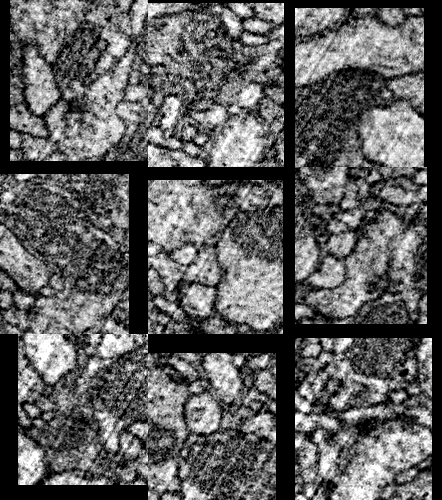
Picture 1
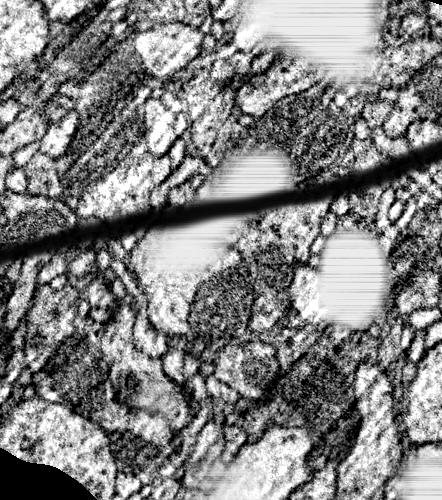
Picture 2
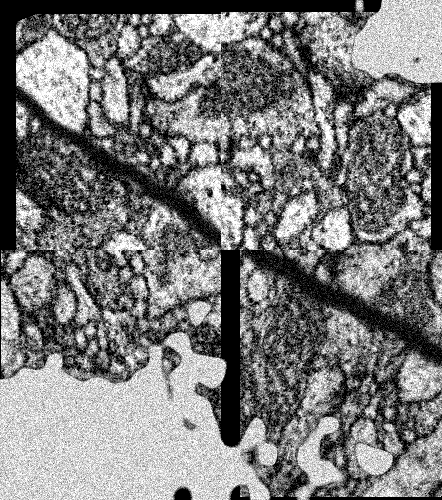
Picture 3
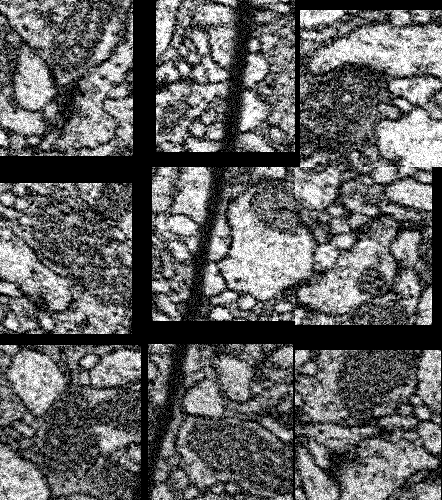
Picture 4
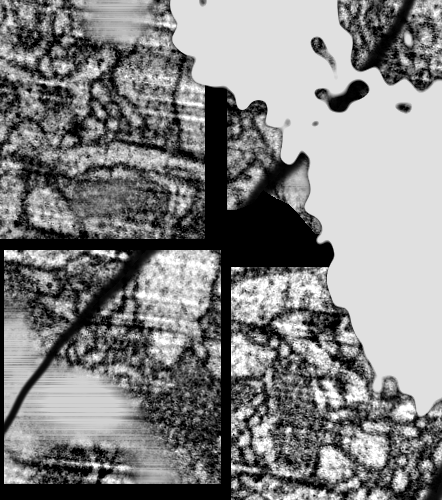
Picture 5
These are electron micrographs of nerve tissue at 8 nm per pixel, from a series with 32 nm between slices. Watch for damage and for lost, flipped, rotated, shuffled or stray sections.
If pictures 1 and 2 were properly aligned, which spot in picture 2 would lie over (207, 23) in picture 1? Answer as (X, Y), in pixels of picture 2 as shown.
(435, 292)

